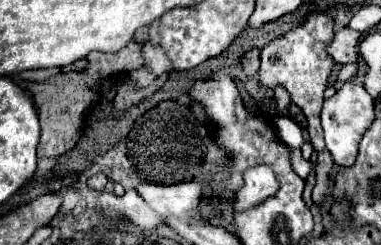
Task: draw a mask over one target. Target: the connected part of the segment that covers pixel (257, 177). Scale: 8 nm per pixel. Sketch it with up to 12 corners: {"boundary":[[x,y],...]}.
{"boundary":[[270,165],[244,171],[232,211],[246,211],[278,193]]}

